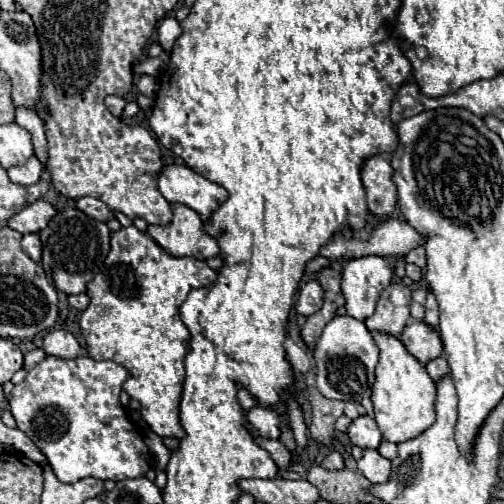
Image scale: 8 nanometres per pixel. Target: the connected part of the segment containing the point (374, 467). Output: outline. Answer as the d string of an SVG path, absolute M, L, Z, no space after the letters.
M364 450L364 456L358 460L358 470L372 482L372 484L384 484L390 480L390 460L382 458L376 450Z

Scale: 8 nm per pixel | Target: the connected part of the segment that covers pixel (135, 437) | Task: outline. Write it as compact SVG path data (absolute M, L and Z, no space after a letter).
M46 356L32 370L28 370L22 384L14 386L12 396L8 398L8 408L16 418L18 428L42 450L60 482L72 484L86 476L118 482L130 476L144 476L150 470L150 450L120 404L122 384L128 380L128 376L130 372L126 368L110 360L98 362L90 356L78 356L72 360Z

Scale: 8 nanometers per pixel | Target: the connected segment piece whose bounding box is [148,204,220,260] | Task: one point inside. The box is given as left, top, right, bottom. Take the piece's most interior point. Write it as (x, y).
(183, 236)

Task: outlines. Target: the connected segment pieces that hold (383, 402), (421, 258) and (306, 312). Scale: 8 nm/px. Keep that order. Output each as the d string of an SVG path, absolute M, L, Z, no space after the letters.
M372 330L372 338L380 348L380 362L376 366L376 382L372 388L372 404L376 414L376 424L382 436L388 442L400 444L418 434L422 434L428 426L434 424L434 400L436 400L436 384L428 376L426 368L406 350L398 336L390 336L388 332Z
M416 246L416 248L412 248L412 250L404 256L404 260L406 260L406 262L410 262L410 264L416 264L416 266L420 266L420 268L424 268L424 266L426 266L424 246Z
M312 280L308 284L304 284L298 292L298 302L296 302L296 312L302 314L302 316L310 316L314 312L318 312L318 308L322 308L324 304L324 292L322 292L322 286Z

